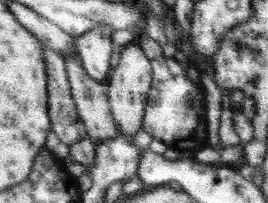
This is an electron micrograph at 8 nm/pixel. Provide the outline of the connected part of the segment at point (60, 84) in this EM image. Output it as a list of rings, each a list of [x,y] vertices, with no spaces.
[[[46,45],[44,47],[45,61],[48,62],[50,117],[52,128],[60,143],[74,145],[87,135],[84,122],[79,118],[75,101],[71,95],[68,74],[64,59]]]

